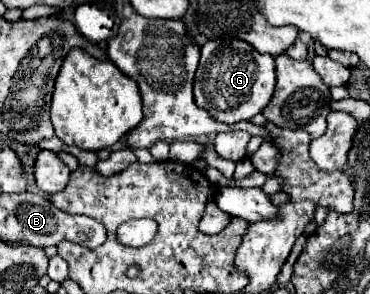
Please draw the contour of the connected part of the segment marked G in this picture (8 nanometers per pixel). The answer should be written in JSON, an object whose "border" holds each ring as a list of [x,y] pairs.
{"border":[[[238,37],[210,39],[202,45],[202,57],[198,73],[194,77],[194,99],[216,121],[234,125],[244,119],[252,119],[260,113],[274,95],[276,65],[274,57],[258,53],[252,45]]]}

